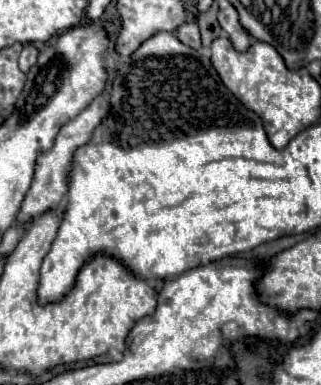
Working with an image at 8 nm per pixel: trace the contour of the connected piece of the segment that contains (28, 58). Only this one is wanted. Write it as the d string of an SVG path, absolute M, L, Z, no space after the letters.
M26 45L26 47L22 49L22 55L20 55L20 69L22 69L22 71L28 71L28 69L36 63L36 57L38 57L36 47Z

